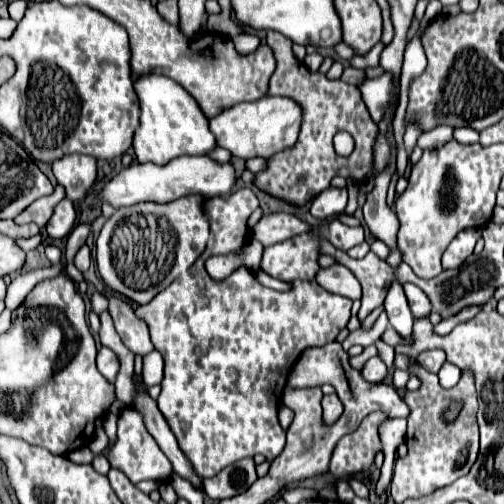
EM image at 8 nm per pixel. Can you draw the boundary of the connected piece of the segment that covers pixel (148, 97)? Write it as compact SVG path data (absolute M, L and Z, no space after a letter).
M143 74L133 78L133 88L141 108L139 126L133 136L137 162L167 164L177 156L201 156L215 148L215 136L209 130L209 120L175 80L161 74Z

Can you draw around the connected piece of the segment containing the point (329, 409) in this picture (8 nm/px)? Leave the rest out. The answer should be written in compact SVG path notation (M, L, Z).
M337 394L323 396L321 404L323 404L323 420L325 420L325 424L333 424L343 414L343 404L341 404Z

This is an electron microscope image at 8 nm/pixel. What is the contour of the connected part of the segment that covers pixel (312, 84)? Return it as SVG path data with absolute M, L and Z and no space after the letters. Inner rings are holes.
M267 32L267 44L277 60L277 68L269 80L267 96L287 96L295 100L303 108L303 124L295 146L269 156L265 160L265 168L255 174L253 184L265 194L287 204L305 206L317 194L327 190L335 176L353 178L355 182L359 182L361 178L365 180L367 172L371 172L373 146L375 136L379 136L379 128L367 114L367 108L361 102L361 94L351 84L329 80L325 74L319 72L309 72L307 66L295 58L295 54L291 52L291 40L283 34ZM339 130L345 130L355 138L355 150L349 156L337 156L337 152L333 150L333 136Z

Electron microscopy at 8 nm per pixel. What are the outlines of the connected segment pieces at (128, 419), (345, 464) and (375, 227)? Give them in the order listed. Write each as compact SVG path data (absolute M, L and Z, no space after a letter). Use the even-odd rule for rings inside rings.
M125 408L121 412L119 422L117 422L117 440L115 440L113 448L109 448L107 460L109 460L111 468L121 470L133 484L137 484L141 480L165 482L171 476L171 470L173 470L167 456L159 450L155 440L149 436L149 432L143 424L143 416L139 412L135 412L133 408Z
M383 412L369 414L355 432L343 436L335 444L335 450L333 450L333 456L329 462L329 470L335 476L335 487L339 500L350 503L355 497L347 478L361 470L367 470L373 464L375 452L381 450L381 440L379 440L377 428L385 418L387 416Z
M397 150L395 156L391 156L391 164L387 164L387 172L379 172L379 176L375 176L375 190L367 194L367 202L363 206L363 218L371 228L373 236L383 240L391 248L387 264L391 264L393 268L401 264L401 252L397 250L399 220L395 216L395 211L385 204L385 196L391 176L395 172L395 160L397 160Z

